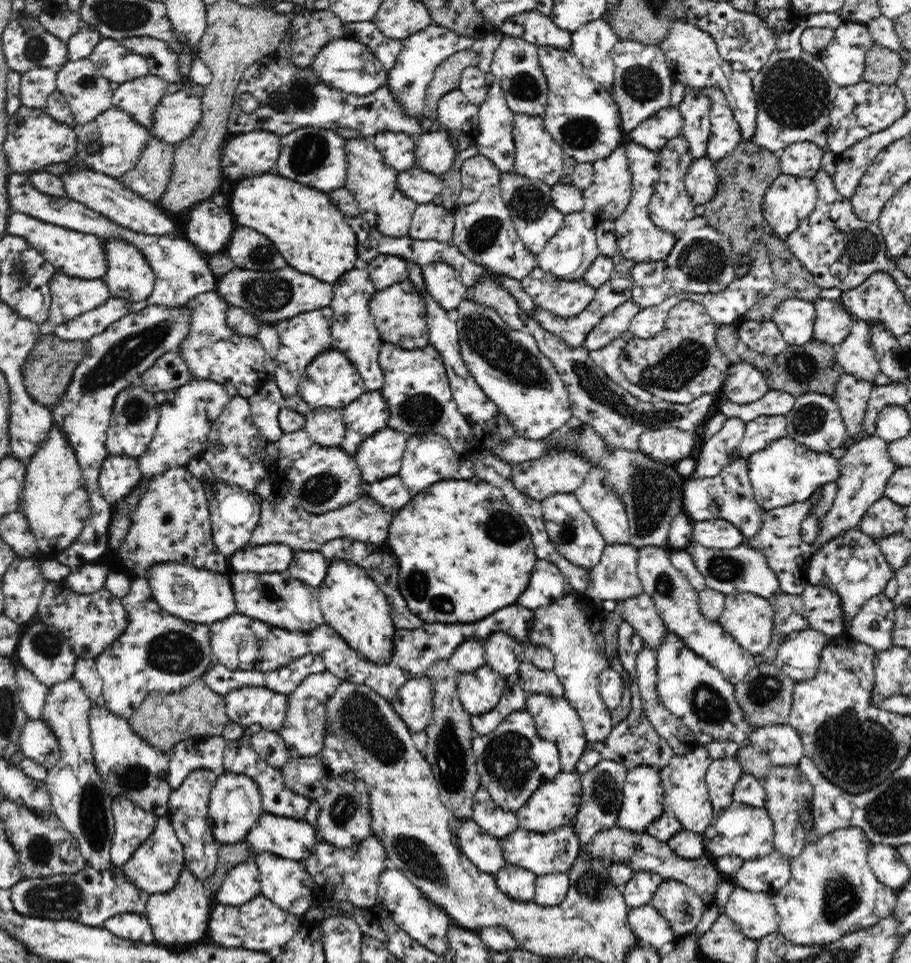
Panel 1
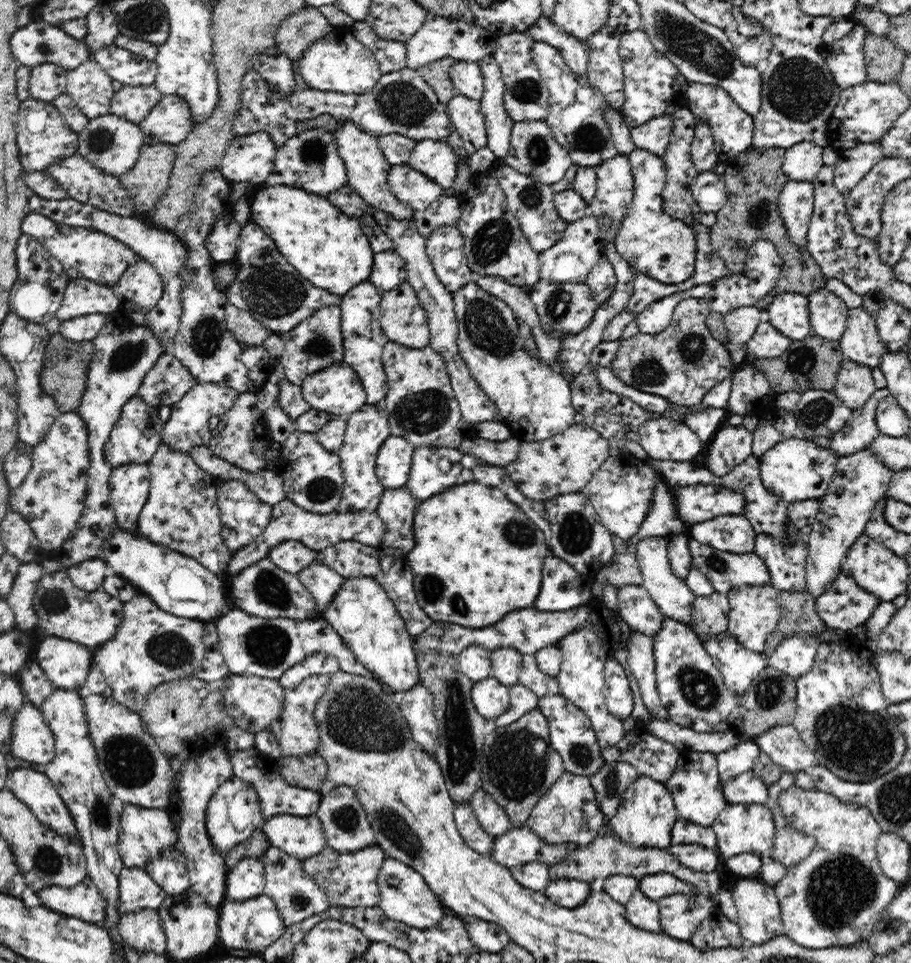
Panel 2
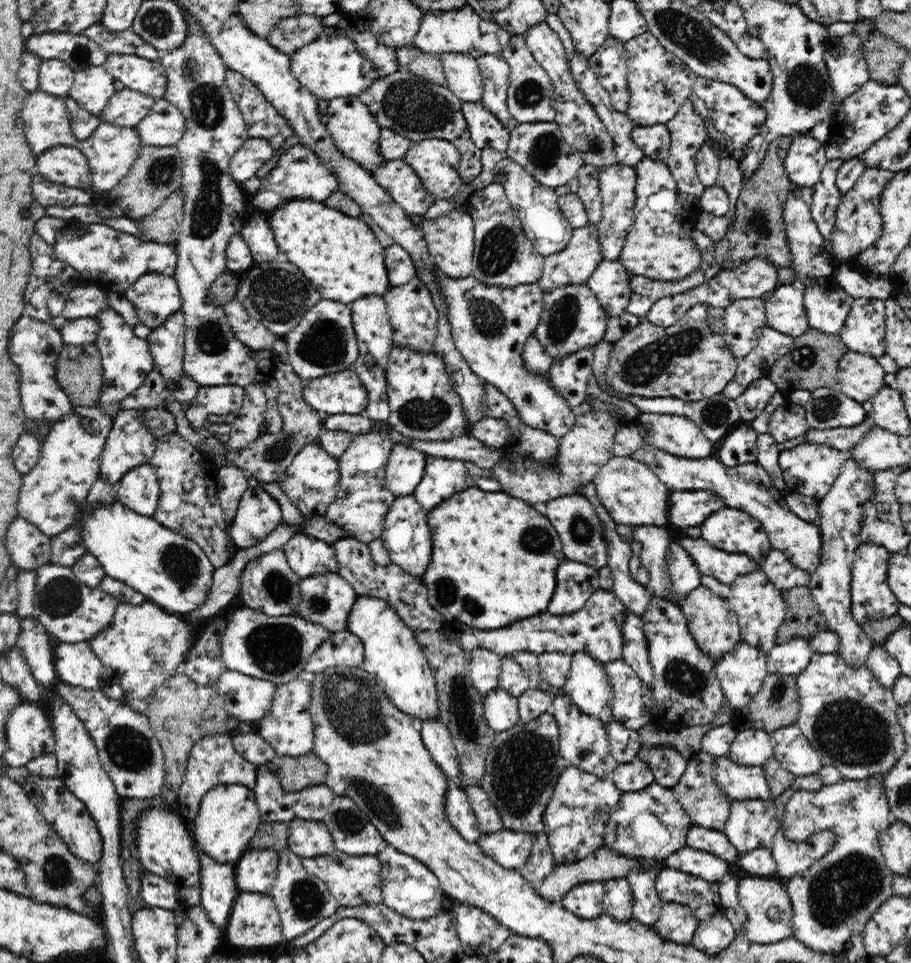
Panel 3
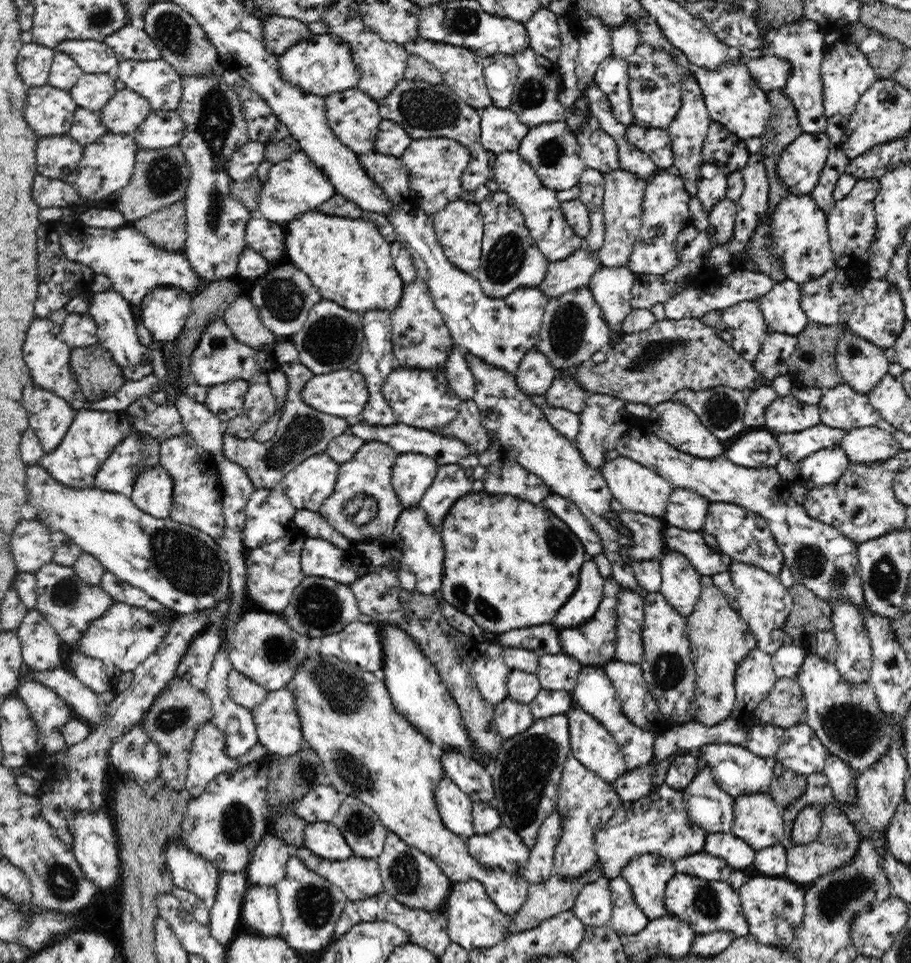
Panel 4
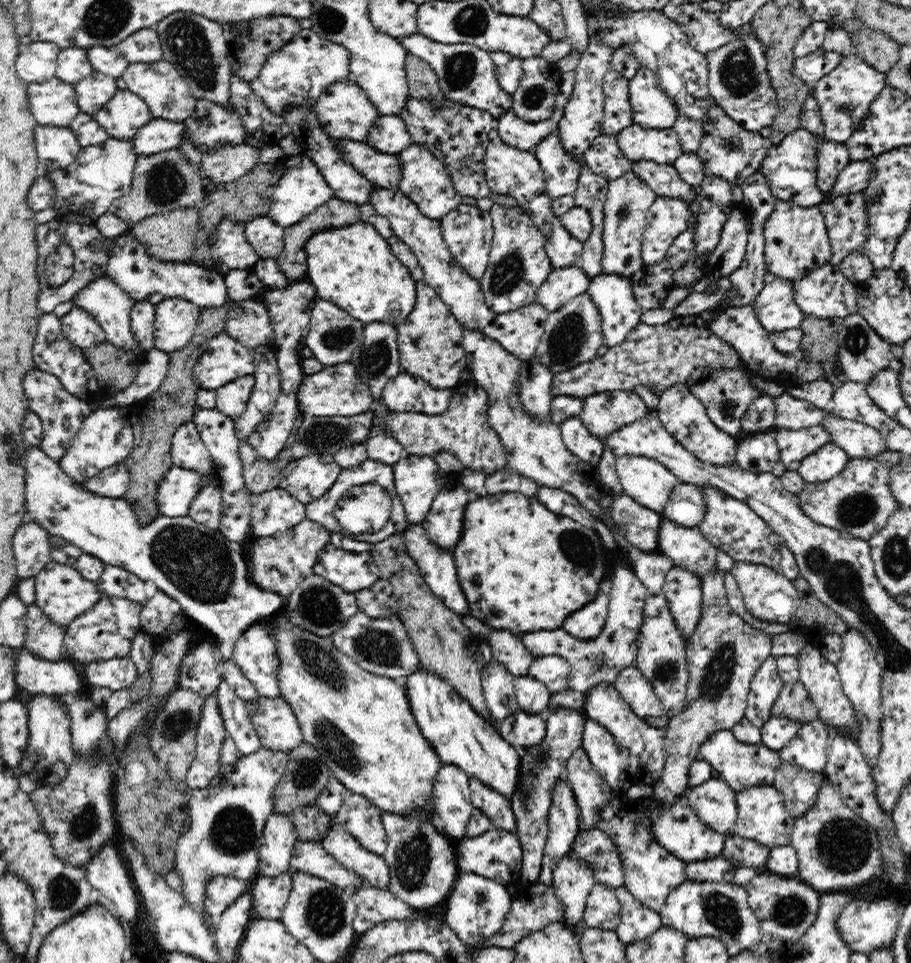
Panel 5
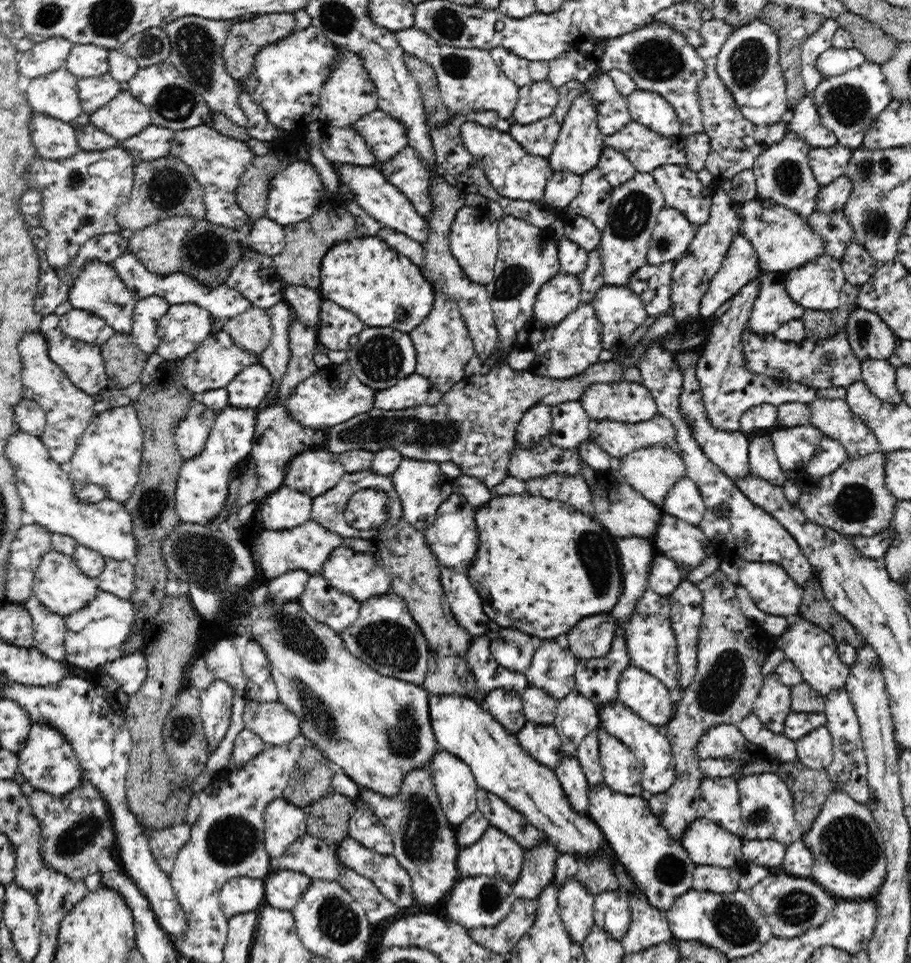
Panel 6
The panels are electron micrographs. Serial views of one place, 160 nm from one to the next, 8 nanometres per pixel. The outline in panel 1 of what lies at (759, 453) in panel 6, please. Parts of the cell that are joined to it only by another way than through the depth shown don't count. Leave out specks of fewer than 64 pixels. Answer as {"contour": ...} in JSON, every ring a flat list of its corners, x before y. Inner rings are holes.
{"contour":[[726,418,718,432,699,445,695,452,693,479,711,478,720,474,728,463,738,459,737,447,744,436,745,422,740,418]]}

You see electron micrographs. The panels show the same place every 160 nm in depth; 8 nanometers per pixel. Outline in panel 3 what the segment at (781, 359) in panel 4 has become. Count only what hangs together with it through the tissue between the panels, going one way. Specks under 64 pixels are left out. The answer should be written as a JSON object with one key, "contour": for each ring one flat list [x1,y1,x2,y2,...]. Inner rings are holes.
{"contour":[[770,326,764,327,757,345,746,356,737,359,736,374,728,380,720,393,732,400,738,398,748,384,756,378,767,376,772,364,790,350,793,339]]}

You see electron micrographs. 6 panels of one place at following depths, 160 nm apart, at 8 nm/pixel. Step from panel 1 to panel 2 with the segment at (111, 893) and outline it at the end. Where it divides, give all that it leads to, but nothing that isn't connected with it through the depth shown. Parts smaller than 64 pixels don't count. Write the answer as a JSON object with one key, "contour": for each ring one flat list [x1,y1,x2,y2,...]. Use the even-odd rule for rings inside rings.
{"contour":[[123,867,117,877,118,906,116,906,116,911,120,914,156,909,167,895,148,877,148,873,143,868],[90,877,76,886,44,886,34,892,40,905,68,917,79,918,85,923,105,922,107,900]]}

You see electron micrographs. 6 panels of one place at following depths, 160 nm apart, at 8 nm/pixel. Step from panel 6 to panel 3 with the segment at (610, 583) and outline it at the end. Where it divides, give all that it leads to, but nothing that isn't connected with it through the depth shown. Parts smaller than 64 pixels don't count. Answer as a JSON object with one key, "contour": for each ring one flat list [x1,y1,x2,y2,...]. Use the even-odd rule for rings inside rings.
{"contour":[[474,486,454,494,451,498,445,499,444,502,428,511,427,522,432,538,432,555,430,564,428,564,426,570,422,572,420,580,424,588,428,590,427,601,439,614,442,614,442,617,446,621,457,621,458,623,464,623,472,628,487,631,502,629,506,626,510,627,513,623,523,620,524,618,547,612,548,602,550,602,550,598,552,598,552,594,554,594,554,588,556,588,556,566,564,561,565,557,562,553,562,544,558,533,556,533,556,529,551,526,551,523,541,512,538,512,525,501,512,497,505,492,484,492]]}

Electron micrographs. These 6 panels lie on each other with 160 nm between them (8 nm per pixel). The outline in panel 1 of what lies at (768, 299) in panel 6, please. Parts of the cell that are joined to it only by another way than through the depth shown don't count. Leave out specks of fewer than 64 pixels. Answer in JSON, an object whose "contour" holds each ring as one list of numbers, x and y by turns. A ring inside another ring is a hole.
{"contour":[[784,299,775,309,773,321,780,329,786,344,799,347,813,339,815,316,813,302]]}

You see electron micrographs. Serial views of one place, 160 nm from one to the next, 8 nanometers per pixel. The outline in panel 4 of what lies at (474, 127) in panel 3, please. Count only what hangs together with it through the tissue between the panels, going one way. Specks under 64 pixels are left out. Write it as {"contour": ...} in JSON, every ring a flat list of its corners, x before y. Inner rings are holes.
{"contour":[[490,105,479,110,479,114,481,144,495,156,504,151,516,151,521,139,528,133,528,127,509,108]]}

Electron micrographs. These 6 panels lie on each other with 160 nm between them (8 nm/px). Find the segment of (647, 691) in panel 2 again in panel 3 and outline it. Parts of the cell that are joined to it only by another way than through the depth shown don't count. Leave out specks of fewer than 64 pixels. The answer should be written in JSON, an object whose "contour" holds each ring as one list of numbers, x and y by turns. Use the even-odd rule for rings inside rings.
{"contour":[[629,612,628,618,622,624,622,634,624,639,622,659,636,671,644,685,652,690,655,676,649,659,643,620,639,620,635,614]]}

